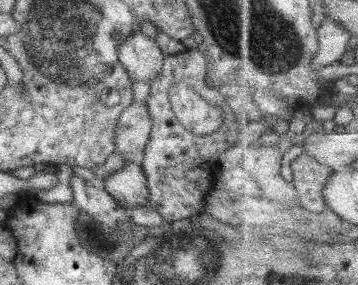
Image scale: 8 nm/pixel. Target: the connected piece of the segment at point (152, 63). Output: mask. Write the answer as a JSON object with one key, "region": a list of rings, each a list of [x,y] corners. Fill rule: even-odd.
{"region":[[[141,30],[135,31],[119,45],[120,63],[133,77],[133,82],[155,79],[163,69],[164,56],[156,39]]]}

